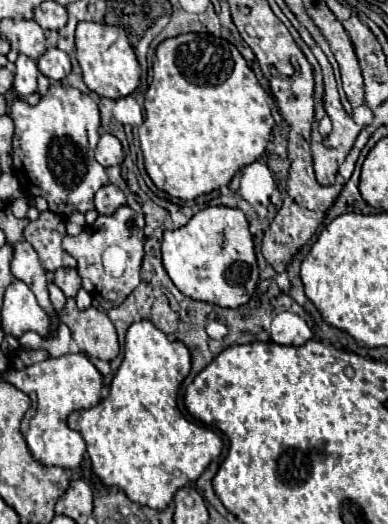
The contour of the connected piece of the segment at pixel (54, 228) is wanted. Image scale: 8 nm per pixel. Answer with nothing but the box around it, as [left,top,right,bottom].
[24,211,76,273]

